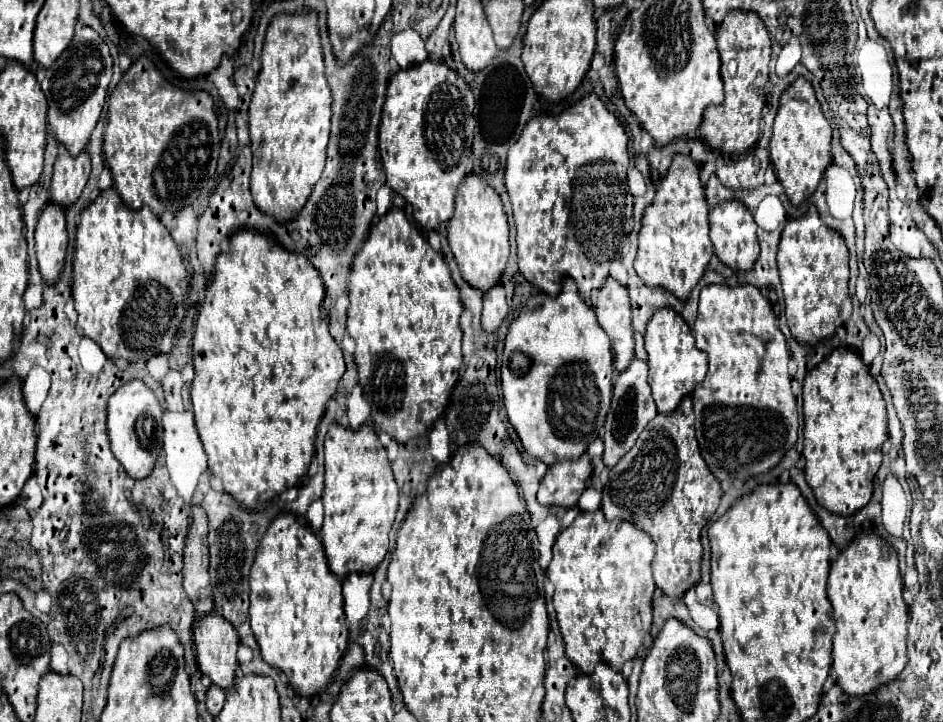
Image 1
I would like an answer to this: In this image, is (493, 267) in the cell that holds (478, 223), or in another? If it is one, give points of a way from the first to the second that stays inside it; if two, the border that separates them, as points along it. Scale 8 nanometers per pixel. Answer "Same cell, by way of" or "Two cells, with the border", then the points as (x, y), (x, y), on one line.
Same cell, by way of (481, 245)

